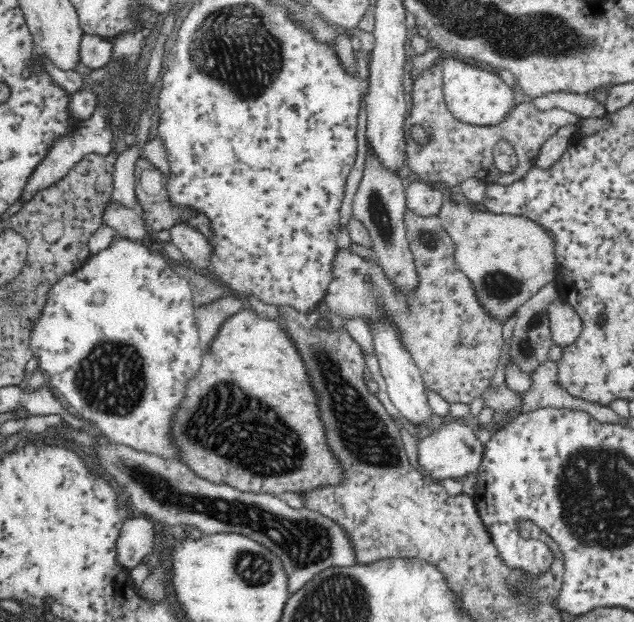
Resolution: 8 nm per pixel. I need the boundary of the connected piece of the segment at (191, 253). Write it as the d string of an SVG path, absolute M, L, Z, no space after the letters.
M178 224L170 228L173 247L181 252L186 260L191 260L194 270L209 267L209 243L207 237L197 229L186 224Z

